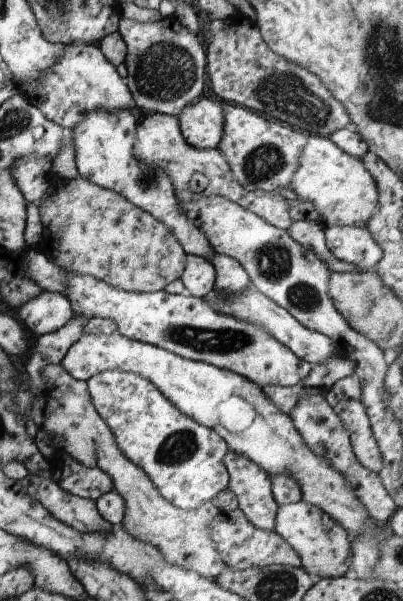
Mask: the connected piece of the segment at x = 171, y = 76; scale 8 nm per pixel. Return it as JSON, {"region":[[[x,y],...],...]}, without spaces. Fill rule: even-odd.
{"region":[[[169,16],[154,23],[122,18],[118,32],[127,46],[124,64],[128,75],[125,81],[139,113],[143,116],[160,113],[176,117],[188,103],[202,96],[207,54],[199,36],[194,36],[184,27],[178,17]]]}

